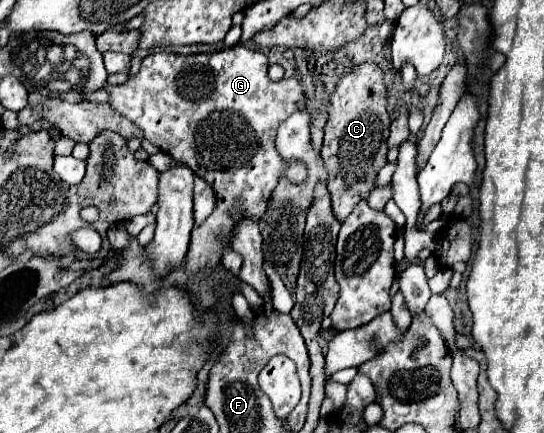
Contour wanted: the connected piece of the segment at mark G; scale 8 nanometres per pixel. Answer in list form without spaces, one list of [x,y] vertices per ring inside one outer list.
[[[245,42],[209,54],[183,56],[171,52],[155,52],[143,60],[141,70],[135,76],[129,76],[127,82],[119,86],[105,86],[105,90],[111,94],[111,106],[119,114],[129,118],[161,152],[189,166],[195,176],[205,178],[205,182],[209,182],[209,186],[213,186],[213,192],[217,194],[217,206],[213,214],[191,232],[191,244],[185,258],[185,270],[191,278],[201,270],[209,270],[211,274],[213,268],[221,262],[221,256],[225,252],[223,242],[231,242],[233,226],[237,226],[237,218],[233,214],[233,210],[237,210],[235,206],[243,206],[241,210],[245,210],[245,218],[259,222],[267,208],[267,200],[281,176],[285,176],[293,184],[301,184],[307,178],[307,168],[303,162],[287,164],[275,150],[277,126],[293,112],[305,110],[307,98],[299,80],[295,78],[271,82],[267,76],[267,62],[269,60],[263,52],[251,48]]]

